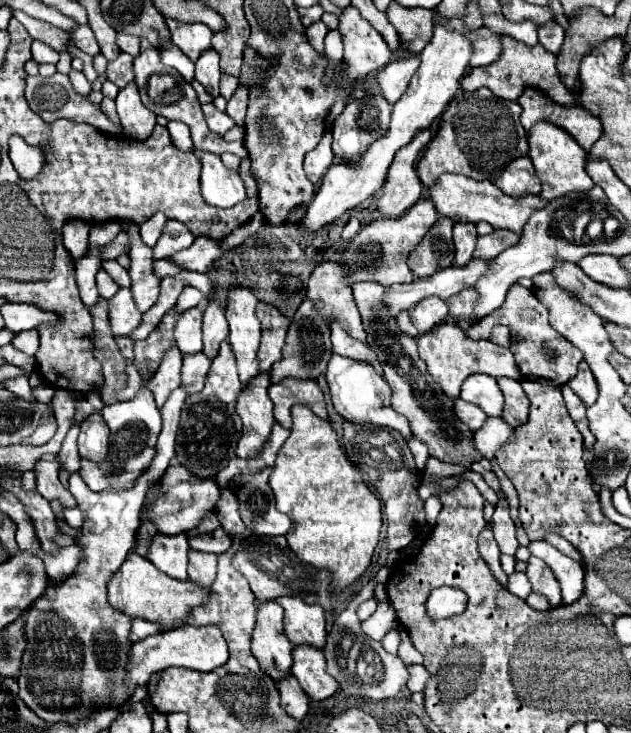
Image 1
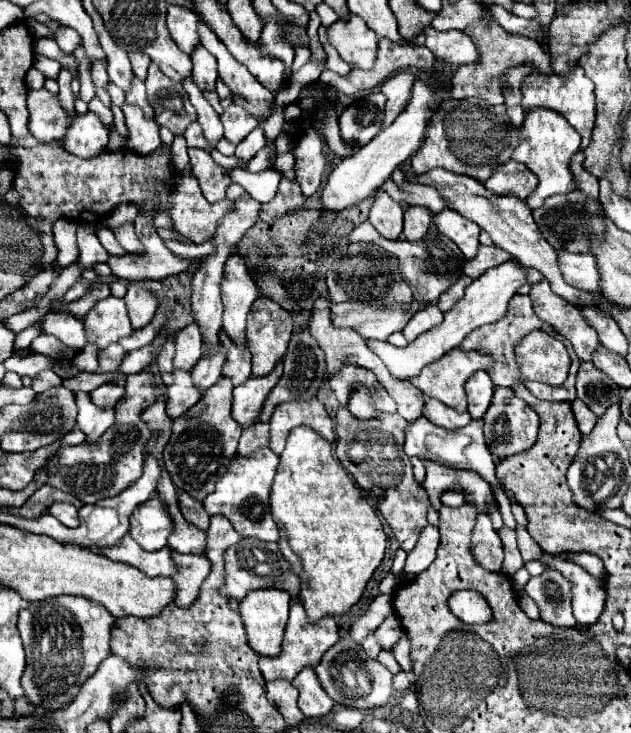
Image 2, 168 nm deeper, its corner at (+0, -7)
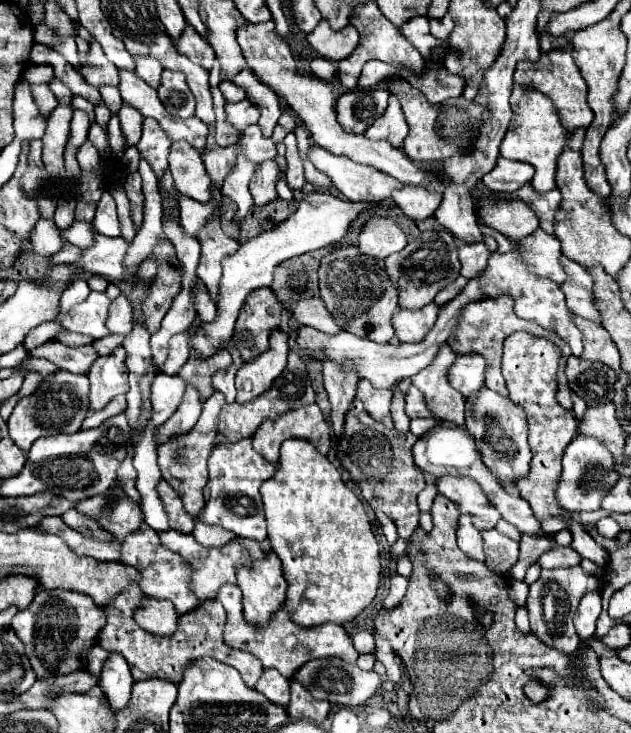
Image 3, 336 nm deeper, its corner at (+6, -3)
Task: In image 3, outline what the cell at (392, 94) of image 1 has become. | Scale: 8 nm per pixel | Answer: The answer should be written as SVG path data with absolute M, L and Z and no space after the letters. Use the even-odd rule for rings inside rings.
M390 94L390 102L388 102L388 110L384 110L384 114L380 118L374 120L374 124L364 132L364 136L372 138L372 140L388 140L392 146L400 148L404 138L408 134L408 126L402 114L402 106L398 102L398 98L394 94Z

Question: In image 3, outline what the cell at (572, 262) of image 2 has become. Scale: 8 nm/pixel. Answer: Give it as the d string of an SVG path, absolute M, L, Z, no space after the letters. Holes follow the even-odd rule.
M536 230L536 234L524 238L516 250L536 276L552 278L556 284L562 284L568 278L564 266L560 264L560 242L554 236L544 234L544 230Z

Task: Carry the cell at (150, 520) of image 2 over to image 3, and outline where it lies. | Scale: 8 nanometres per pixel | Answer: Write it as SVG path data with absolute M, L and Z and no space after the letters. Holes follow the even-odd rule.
M120 494L112 506L106 506L108 496L86 498L76 504L76 508L96 520L104 530L108 530L114 538L124 540L128 534L134 534L144 522L144 514L138 502L132 502L126 494Z

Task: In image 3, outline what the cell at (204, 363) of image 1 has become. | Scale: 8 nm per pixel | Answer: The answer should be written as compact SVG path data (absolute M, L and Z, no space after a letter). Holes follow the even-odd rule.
M158 372L152 382L152 420L156 426L162 426L180 406L182 394L184 394L184 380L174 374Z

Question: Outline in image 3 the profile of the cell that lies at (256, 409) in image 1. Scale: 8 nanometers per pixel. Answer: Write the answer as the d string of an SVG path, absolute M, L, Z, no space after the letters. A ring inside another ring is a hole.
M274 330L270 336L270 348L252 362L246 362L236 372L236 402L248 404L260 394L264 394L284 370L286 356L288 356L288 334Z

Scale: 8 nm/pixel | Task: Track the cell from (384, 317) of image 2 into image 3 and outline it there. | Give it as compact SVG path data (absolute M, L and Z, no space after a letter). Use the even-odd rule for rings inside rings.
M312 298L312 300L304 300L304 302L296 302L292 306L288 306L286 310L290 310L290 314L294 316L294 320L302 326L312 326L324 334L338 334L342 328L338 326L336 318L332 318L332 314L328 314L328 308L324 306L322 298Z

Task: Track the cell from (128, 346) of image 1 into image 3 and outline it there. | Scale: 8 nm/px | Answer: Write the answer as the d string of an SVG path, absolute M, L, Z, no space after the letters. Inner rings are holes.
M46 342L30 352L34 358L46 358L54 362L58 368L68 370L72 374L86 374L90 364L98 358L96 350L92 344L82 346L82 348L68 348L58 342Z

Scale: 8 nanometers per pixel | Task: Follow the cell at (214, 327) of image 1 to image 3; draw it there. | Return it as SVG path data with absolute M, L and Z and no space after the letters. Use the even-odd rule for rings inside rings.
M186 386L180 408L176 410L176 414L172 414L172 418L168 418L168 422L164 422L164 426L158 428L158 444L162 444L166 438L172 438L172 434L178 436L192 430L192 426L200 418L200 412L202 412L200 392L194 386Z

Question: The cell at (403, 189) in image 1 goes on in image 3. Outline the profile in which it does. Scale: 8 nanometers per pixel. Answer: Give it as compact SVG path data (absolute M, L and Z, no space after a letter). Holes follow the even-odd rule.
M374 212L370 216L370 220L362 226L358 240L360 252L378 260L400 252L408 242L406 234L398 228L394 218L384 212Z

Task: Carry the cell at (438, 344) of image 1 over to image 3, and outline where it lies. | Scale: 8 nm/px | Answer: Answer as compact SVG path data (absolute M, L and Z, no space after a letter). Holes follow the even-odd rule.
M444 344L436 354L436 360L412 376L412 384L426 396L426 402L438 420L450 420L458 426L464 426L466 398L448 382L448 370L454 360L456 354L448 344Z

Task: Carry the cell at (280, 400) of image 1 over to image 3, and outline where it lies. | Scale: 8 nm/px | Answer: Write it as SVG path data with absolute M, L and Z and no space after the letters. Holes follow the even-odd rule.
M316 404L302 406L298 410L288 410L280 418L266 418L262 426L252 436L254 450L260 452L272 464L278 462L278 448L286 438L310 440L322 454L330 448L330 428Z

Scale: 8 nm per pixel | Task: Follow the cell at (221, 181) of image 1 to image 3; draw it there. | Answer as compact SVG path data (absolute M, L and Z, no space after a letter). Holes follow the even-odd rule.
M174 142L168 160L176 190L198 202L208 202L212 198L212 182L204 170L198 150L188 146L188 142Z

